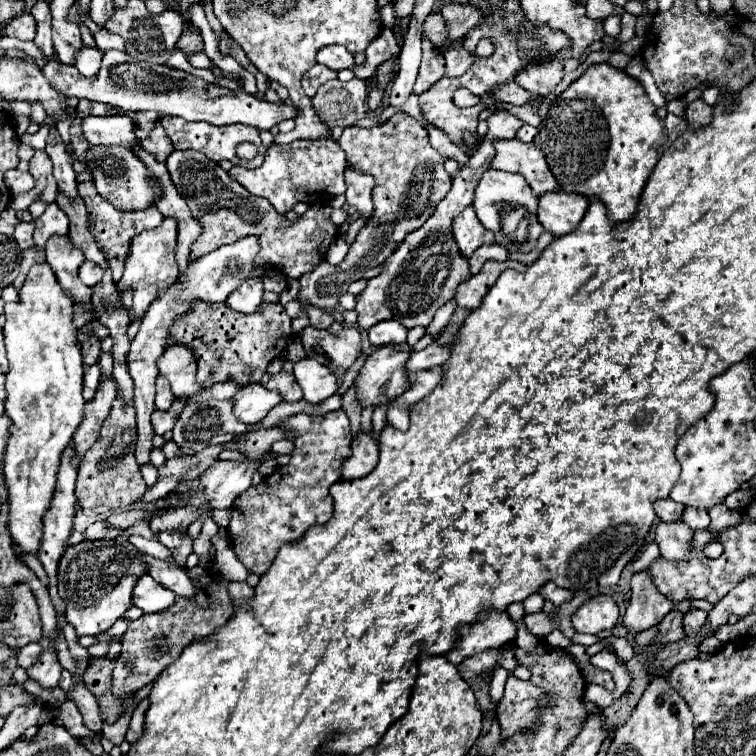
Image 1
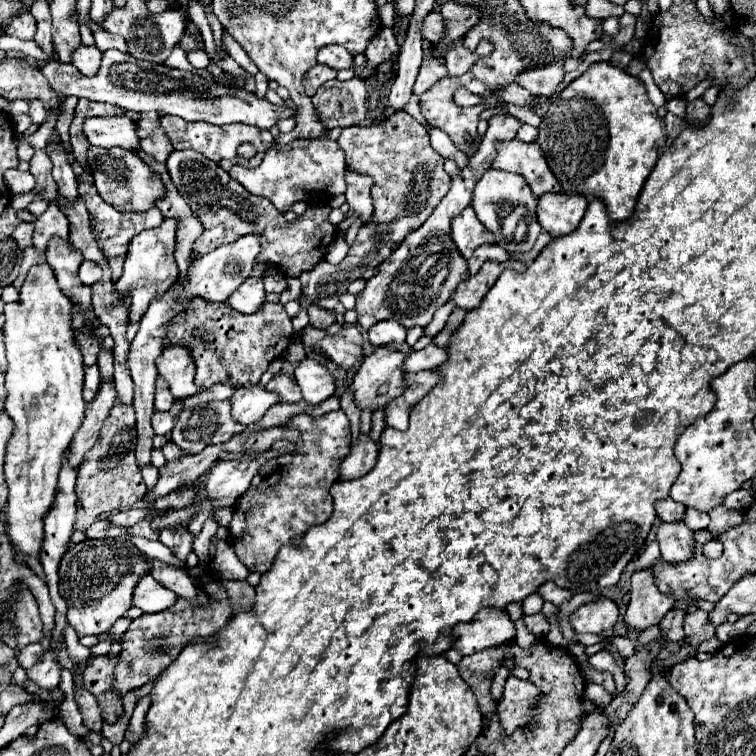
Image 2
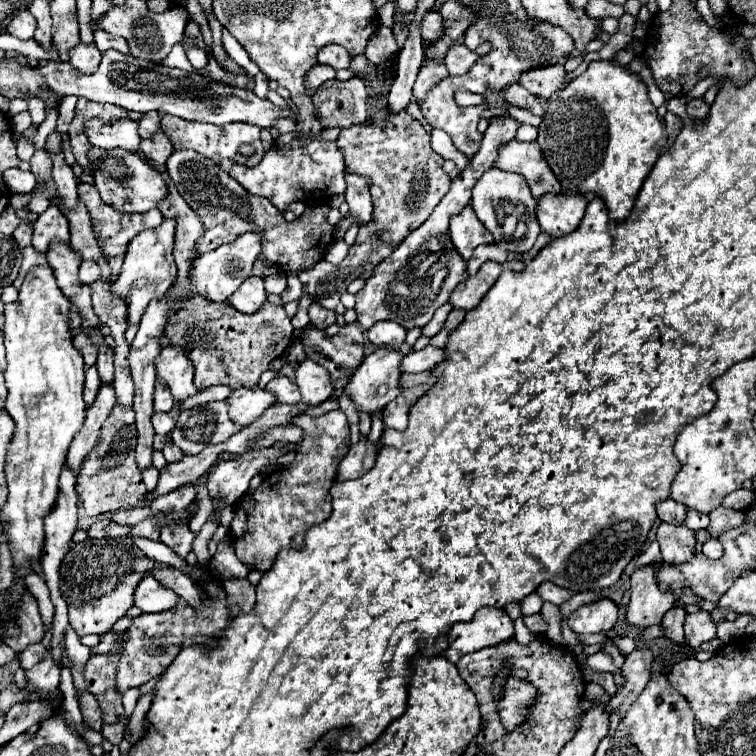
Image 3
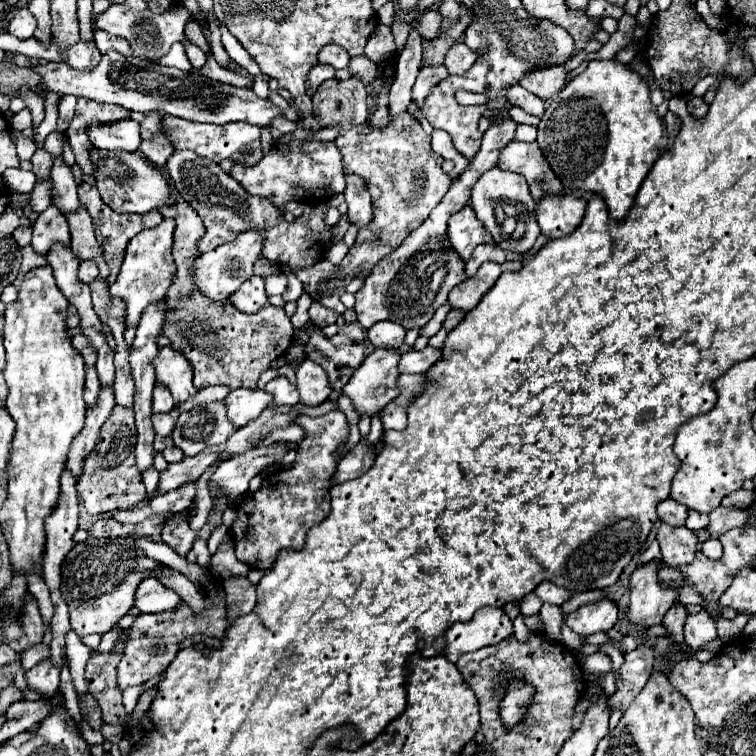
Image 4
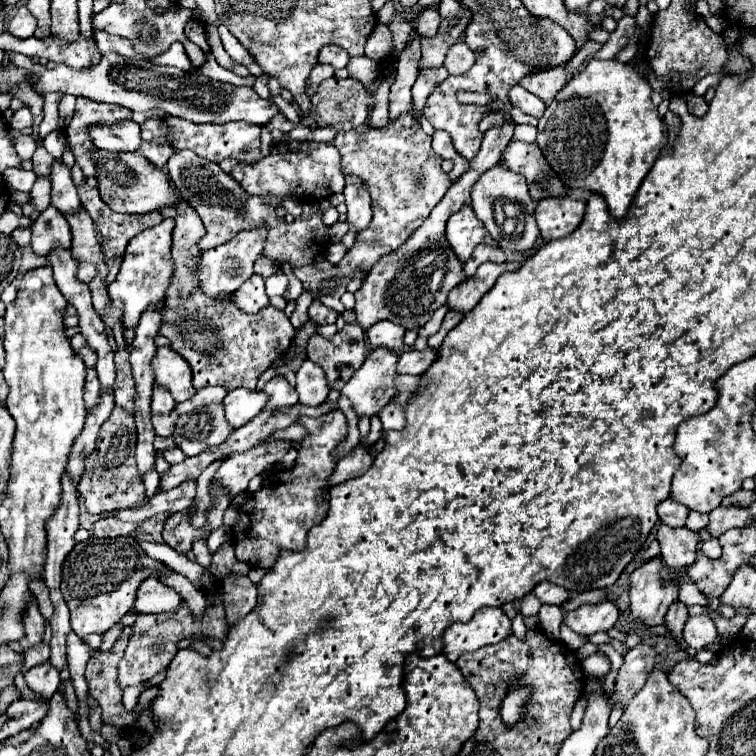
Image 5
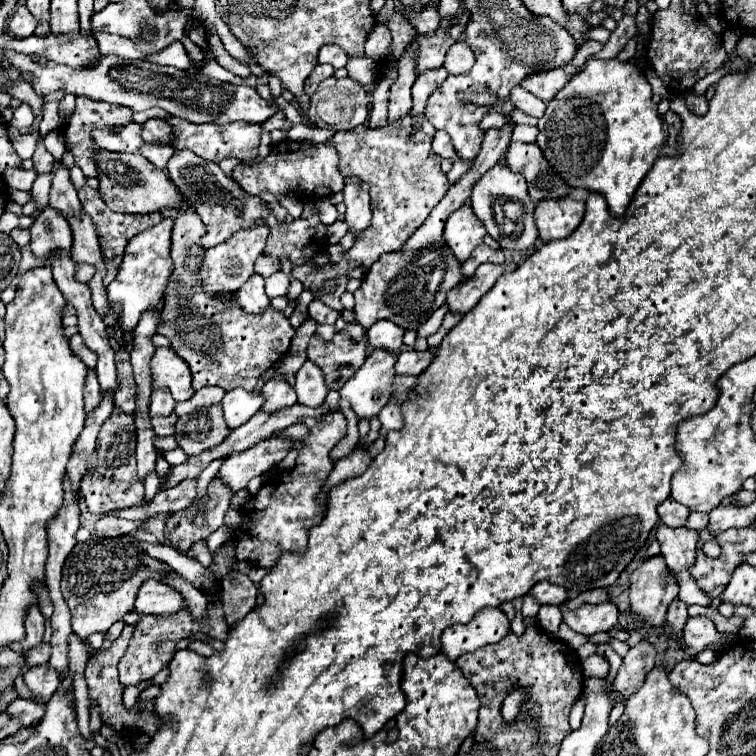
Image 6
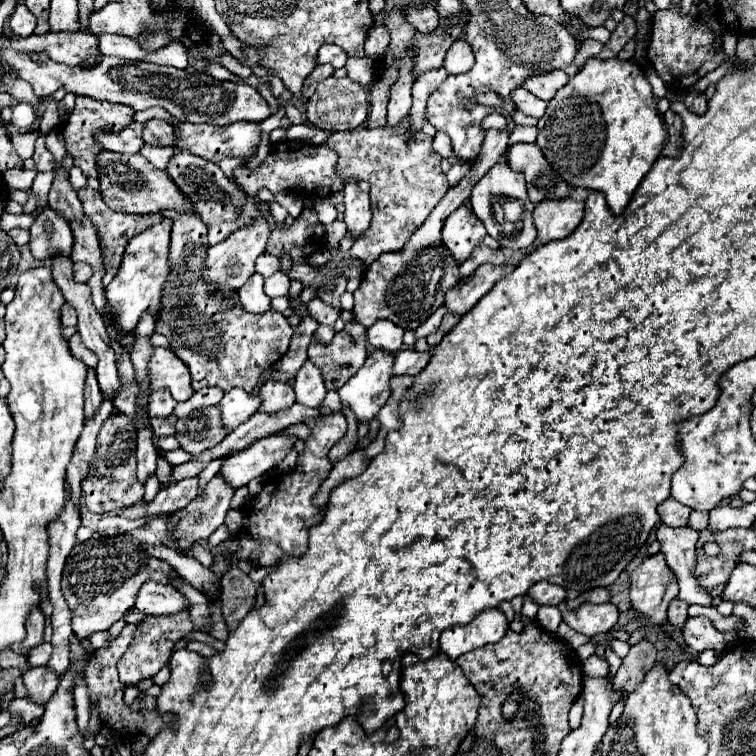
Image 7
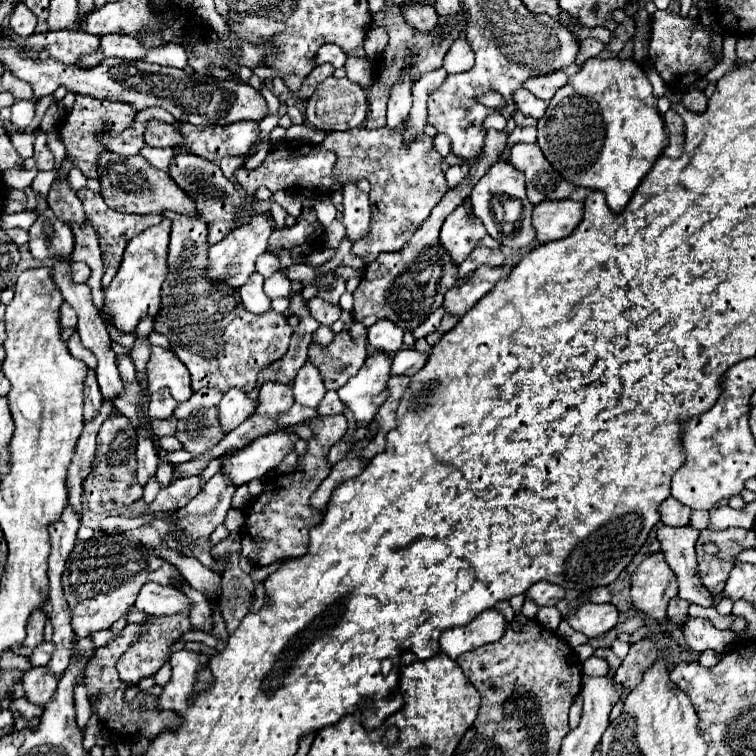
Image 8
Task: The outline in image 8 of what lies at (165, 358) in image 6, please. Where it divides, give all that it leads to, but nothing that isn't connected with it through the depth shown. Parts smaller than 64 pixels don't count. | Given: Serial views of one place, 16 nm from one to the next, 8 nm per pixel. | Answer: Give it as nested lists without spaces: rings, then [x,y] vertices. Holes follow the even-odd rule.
[[[152,346],[152,354],[146,368],[146,380],[148,394],[154,394],[160,388],[168,386],[172,392],[178,392],[178,402],[184,402],[192,396],[188,370],[172,350]]]

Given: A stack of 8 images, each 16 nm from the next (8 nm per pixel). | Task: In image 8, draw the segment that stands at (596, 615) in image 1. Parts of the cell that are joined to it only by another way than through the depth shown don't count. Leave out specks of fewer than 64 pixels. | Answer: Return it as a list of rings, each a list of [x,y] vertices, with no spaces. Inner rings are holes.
[[[566,599],[560,600],[556,607],[563,616],[568,616],[568,622],[576,632],[586,634],[588,638],[596,638],[596,636],[608,632],[618,622],[618,610],[612,604],[586,602],[584,606],[578,608],[576,614],[572,615],[568,614],[568,601]]]

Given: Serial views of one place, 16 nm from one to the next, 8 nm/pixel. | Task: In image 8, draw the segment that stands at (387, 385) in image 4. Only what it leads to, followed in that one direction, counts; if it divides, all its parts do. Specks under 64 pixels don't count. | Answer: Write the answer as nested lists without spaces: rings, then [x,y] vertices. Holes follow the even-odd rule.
[[[374,352],[366,358],[364,366],[354,378],[350,378],[340,390],[338,396],[346,408],[354,414],[356,426],[368,426],[378,412],[380,404],[386,400],[388,390],[386,382],[390,378],[392,358],[384,352]]]

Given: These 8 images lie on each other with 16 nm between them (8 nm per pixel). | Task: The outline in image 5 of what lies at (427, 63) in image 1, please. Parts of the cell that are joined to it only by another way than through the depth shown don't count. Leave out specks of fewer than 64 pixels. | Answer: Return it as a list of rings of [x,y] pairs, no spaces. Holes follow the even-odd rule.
[[[444,66],[440,68],[430,68],[430,70],[422,70],[416,78],[416,84],[412,86],[412,98],[414,98],[414,120],[416,124],[420,124],[422,118],[422,110],[426,104],[426,98],[430,96],[430,92],[440,86],[444,80],[448,78],[448,72]]]

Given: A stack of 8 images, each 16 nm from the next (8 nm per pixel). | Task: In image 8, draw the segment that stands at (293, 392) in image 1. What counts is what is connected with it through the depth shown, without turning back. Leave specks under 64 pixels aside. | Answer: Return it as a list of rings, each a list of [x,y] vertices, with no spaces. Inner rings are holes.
[[[264,382],[260,392],[258,392],[256,414],[268,416],[268,418],[276,418],[276,416],[284,414],[292,404],[294,404],[292,388],[288,384]]]

